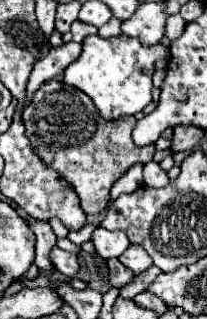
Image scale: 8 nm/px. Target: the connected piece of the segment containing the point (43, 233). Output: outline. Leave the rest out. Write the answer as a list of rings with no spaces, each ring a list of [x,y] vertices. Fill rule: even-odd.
[[[26,218],[26,224],[36,234],[36,266],[40,270],[52,272],[54,268],[50,266],[50,260],[48,258],[50,258],[50,250],[56,246],[56,234],[52,232],[52,228],[50,228],[50,224],[46,220]]]

